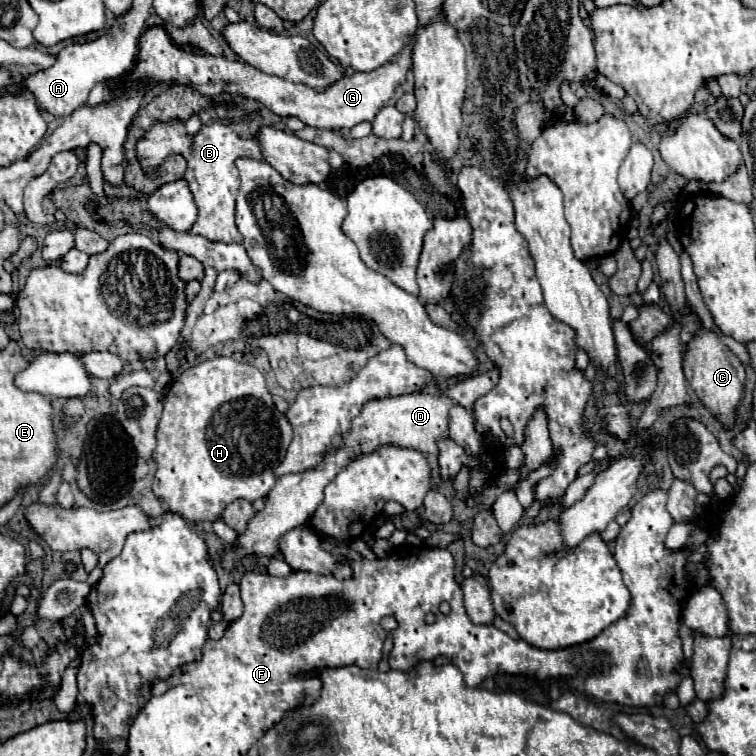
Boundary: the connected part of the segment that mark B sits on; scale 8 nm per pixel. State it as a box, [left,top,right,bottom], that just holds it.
[136,120,264,244]

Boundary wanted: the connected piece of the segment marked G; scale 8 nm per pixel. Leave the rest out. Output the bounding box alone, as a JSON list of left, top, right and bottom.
[126,26,412,132]

